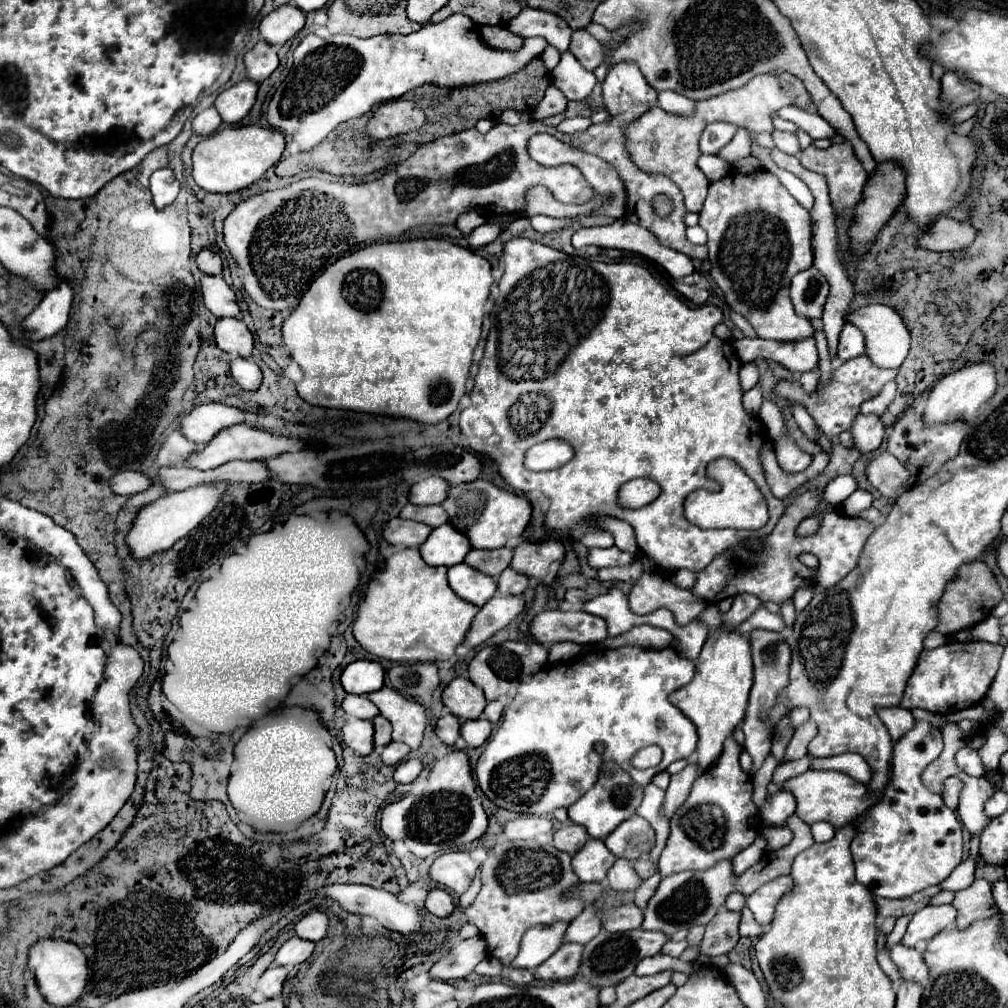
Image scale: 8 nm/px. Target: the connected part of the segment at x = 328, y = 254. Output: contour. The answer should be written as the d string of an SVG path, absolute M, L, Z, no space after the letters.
M528 121L520 125L496 123L488 133L466 129L448 137L440 137L432 143L420 145L414 155L402 161L394 171L386 171L382 177L368 183L342 183L326 181L320 177L304 177L282 189L266 191L240 201L224 221L224 241L234 255L236 263L244 269L244 291L248 297L264 309L294 309L312 283L312 279L336 259L360 249L358 243L382 241L398 237L400 233L416 225L450 225L460 213L470 209L482 215L482 207L488 213L522 213L526 207L526 193L534 185L546 187L560 203L586 203L594 197L594 189L576 167L542 167L528 155L528 139L536 133L550 133L564 141L568 136L556 127L548 127L542 121Z

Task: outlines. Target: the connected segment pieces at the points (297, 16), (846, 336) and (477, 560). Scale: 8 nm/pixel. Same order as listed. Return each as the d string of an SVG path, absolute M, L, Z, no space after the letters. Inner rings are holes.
M280 5L260 21L260 35L270 45L284 45L304 27L304 13L296 5Z
M846 323L842 333L840 333L840 343L838 343L838 349L836 349L836 361L846 363L846 359L860 357L862 353L864 353L862 333L854 325Z
M502 547L502 549L494 549L494 551L484 551L484 549L472 549L466 559L468 565L476 567L482 573L488 573L490 577L498 579L498 575L510 565L512 561L512 549L510 547Z

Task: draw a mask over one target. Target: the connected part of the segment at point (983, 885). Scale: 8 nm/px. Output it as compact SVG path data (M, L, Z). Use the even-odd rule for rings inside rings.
M976 879L970 887L958 891L954 895L952 905L958 911L958 917L956 917L956 927L958 929L966 929L974 921L990 919L990 917L998 915L998 907L994 905L990 889L992 889L992 885L988 881Z

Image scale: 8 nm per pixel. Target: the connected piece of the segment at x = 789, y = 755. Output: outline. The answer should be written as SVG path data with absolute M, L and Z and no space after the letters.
M808 719L806 723L802 723L802 727L796 729L788 749L786 749L786 759L802 759L806 755L806 747L810 743L810 739L816 735L816 727L814 727L814 721Z

